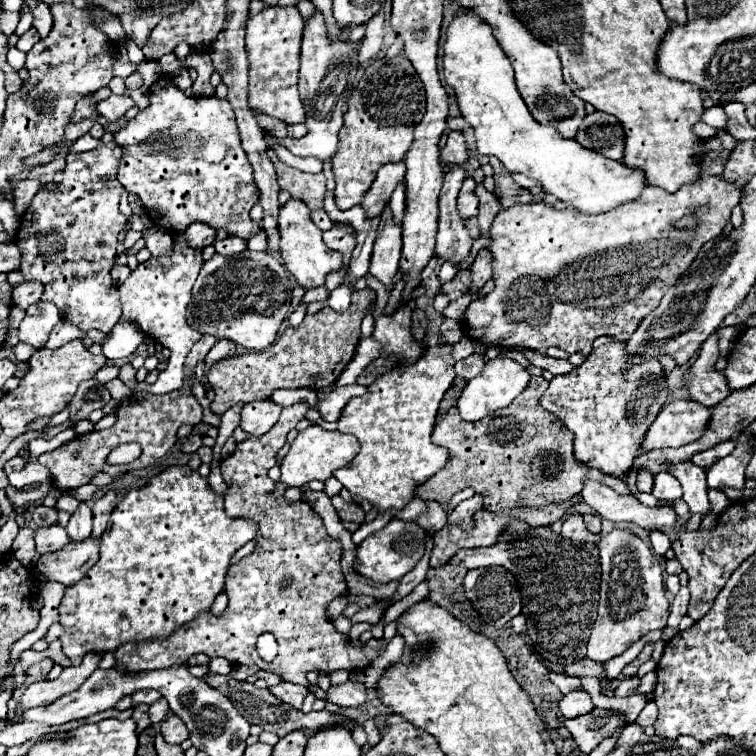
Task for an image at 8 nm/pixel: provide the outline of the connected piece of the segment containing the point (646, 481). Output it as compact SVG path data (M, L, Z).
M641 470L637 474L637 488L641 492L651 492L653 490L653 474L647 472L647 470Z

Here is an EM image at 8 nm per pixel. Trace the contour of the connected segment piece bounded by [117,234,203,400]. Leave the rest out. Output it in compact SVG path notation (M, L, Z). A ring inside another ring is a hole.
M175 236L173 246L159 256L151 256L147 262L139 264L137 270L129 274L129 278L117 286L121 304L123 304L123 316L125 322L135 322L147 336L159 338L165 348L171 350L171 358L167 362L167 368L159 374L155 384L137 384L133 390L133 396L139 400L147 394L167 394L173 390L179 390L183 386L183 364L191 350L191 346L199 340L199 332L195 332L187 322L187 304L191 300L191 288L197 280L197 274L203 266L201 250L191 248L187 244L185 236Z

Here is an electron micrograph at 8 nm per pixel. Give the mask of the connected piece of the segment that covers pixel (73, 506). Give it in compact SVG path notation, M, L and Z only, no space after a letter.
M66 494L57 499L55 508L57 511L64 510L72 514L77 509L79 503L77 499Z

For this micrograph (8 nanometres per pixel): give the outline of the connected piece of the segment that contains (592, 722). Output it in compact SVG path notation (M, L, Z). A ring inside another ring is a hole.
M589 712L579 718L565 720L565 728L571 732L579 750L589 754L603 738L623 730L623 718L613 712L605 712L605 716L593 716L593 712Z

